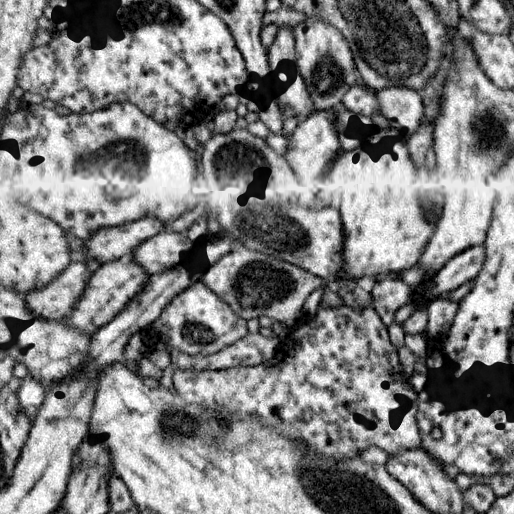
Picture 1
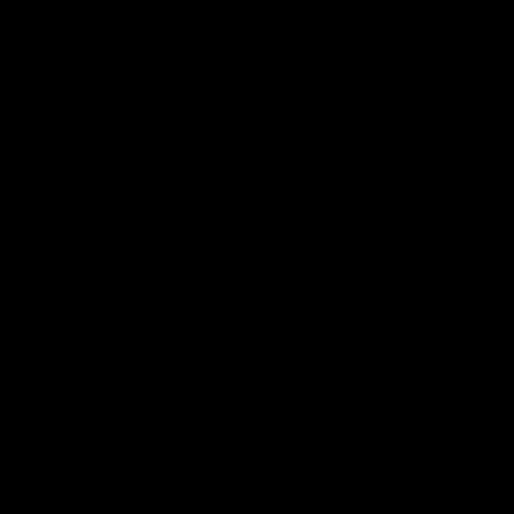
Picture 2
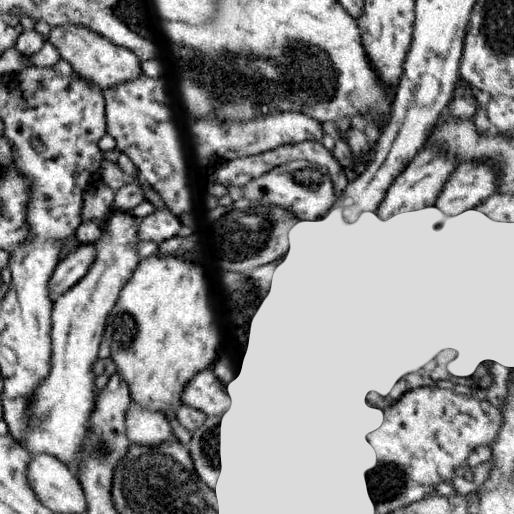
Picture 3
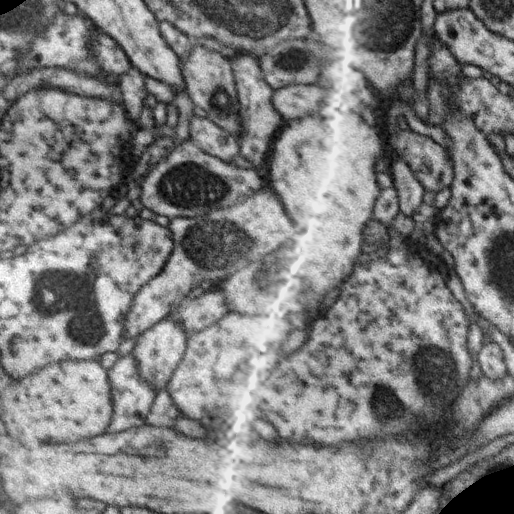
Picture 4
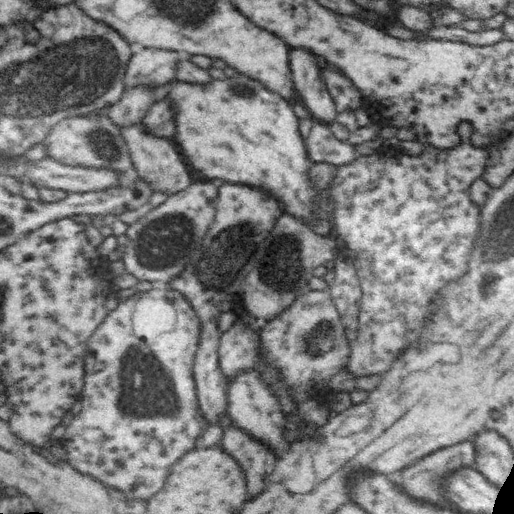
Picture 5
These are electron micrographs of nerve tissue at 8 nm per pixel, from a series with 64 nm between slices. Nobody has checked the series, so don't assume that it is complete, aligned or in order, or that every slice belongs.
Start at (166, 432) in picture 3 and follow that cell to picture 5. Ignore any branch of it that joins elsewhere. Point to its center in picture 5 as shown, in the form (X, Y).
(147, 67)

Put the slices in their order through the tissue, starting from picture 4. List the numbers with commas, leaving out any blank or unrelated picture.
4, 5, 1, 3

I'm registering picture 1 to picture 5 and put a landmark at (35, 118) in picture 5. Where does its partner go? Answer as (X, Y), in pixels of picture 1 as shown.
(337, 12)

